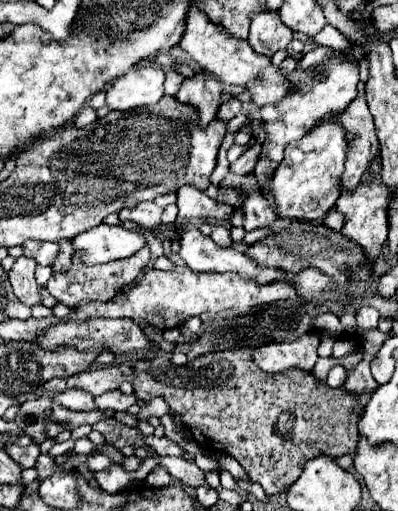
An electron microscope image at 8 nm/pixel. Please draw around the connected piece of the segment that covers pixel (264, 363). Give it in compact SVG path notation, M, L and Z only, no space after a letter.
M309 332L309 336L301 336L285 344L265 344L265 348L257 348L257 352L253 352L253 360L265 372L283 372L285 368L301 368L309 372L319 358L319 342L319 334Z

